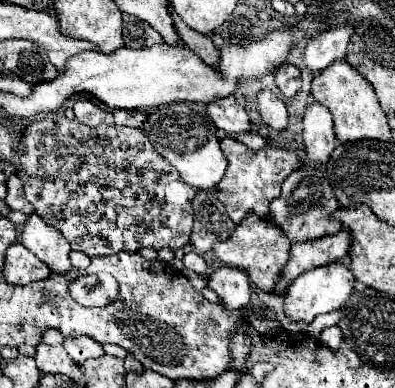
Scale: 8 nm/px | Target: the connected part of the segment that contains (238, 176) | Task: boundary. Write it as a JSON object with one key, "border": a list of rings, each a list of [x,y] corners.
{"border":[[[225,137],[221,139],[221,151],[225,153],[225,159],[229,163],[227,173],[223,175],[221,183],[217,185],[217,199],[225,205],[229,217],[235,225],[239,225],[247,213],[257,213],[261,219],[269,219],[269,203],[279,197],[281,185],[287,179],[289,173],[301,167],[297,153],[279,149],[275,145],[267,145],[261,151],[253,151],[247,145]]]}

